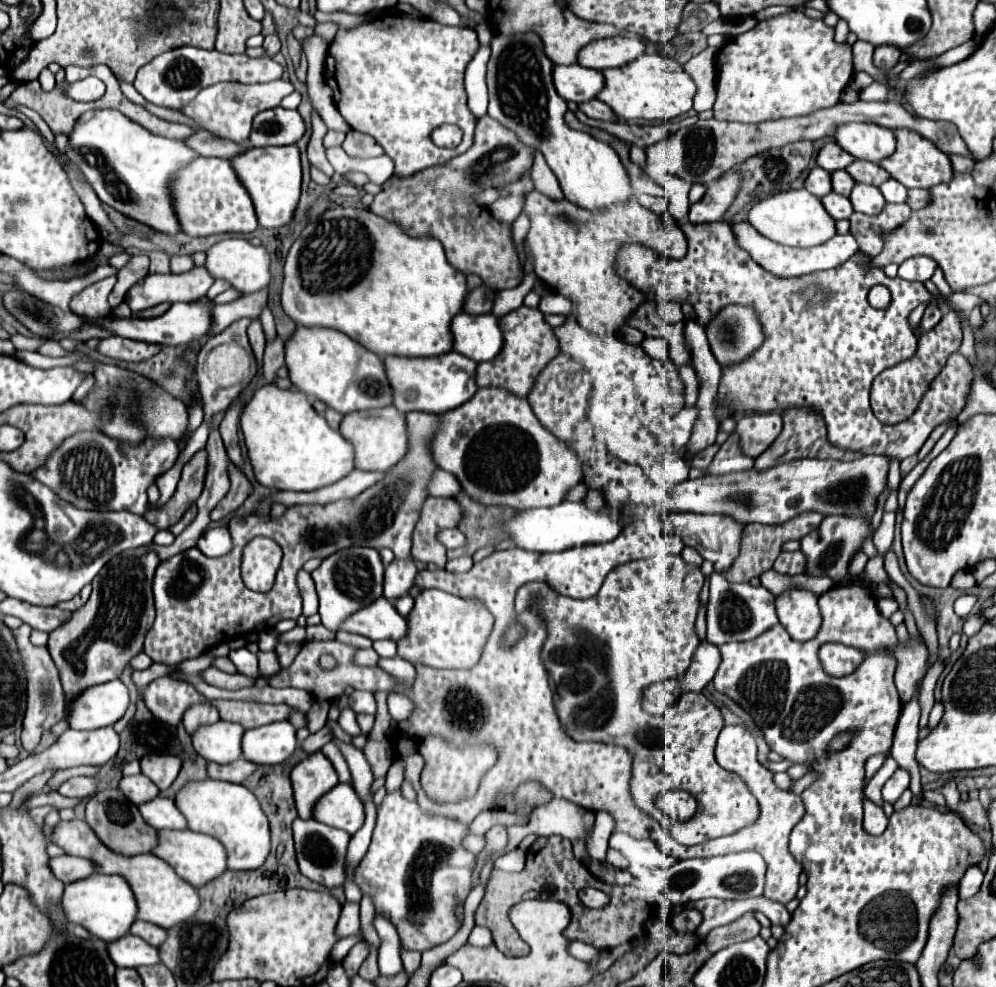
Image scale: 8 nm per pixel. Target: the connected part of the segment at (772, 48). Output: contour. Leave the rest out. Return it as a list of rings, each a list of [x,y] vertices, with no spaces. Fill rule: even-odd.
[[[793,10],[763,20],[753,30],[723,44],[717,54],[717,72],[713,118],[761,124],[779,118],[807,116],[839,104],[841,92],[847,88],[855,70],[851,44],[835,42],[835,30],[831,26]]]

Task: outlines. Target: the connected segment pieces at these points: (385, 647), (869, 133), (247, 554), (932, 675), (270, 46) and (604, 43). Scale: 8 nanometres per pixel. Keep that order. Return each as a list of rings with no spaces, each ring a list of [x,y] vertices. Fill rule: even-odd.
[[[393,640],[373,642],[373,648],[375,648],[375,652],[377,652],[381,658],[395,658],[395,656],[397,656],[397,644],[395,644]]]
[[[859,122],[837,128],[835,140],[843,150],[853,154],[855,158],[869,160],[875,164],[891,156],[897,146],[893,130],[875,124],[859,124]]]
[[[263,536],[251,540],[243,552],[243,582],[251,590],[271,590],[275,584],[275,572],[279,570],[283,552],[275,540]]]
[[[935,662],[929,668],[929,672],[923,678],[923,682],[921,682],[921,690],[919,690],[919,706],[921,706],[920,728],[928,725],[929,714],[935,703],[935,684],[937,684],[937,678],[939,678],[941,672],[943,672],[943,662]]]
[[[275,32],[275,34],[267,34],[263,46],[265,46],[265,50],[267,50],[267,56],[275,56],[275,54],[281,50],[281,40],[279,40],[277,32]]]
[[[615,36],[587,44],[579,52],[579,64],[593,70],[607,70],[629,64],[641,54],[645,54],[645,42],[641,38]]]

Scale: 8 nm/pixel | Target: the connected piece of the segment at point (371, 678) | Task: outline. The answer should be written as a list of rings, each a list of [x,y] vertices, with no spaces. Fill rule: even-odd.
[[[327,640],[327,642],[305,642],[301,652],[295,656],[293,664],[289,668],[283,668],[279,674],[269,678],[269,684],[275,688],[285,688],[285,686],[293,686],[293,688],[303,688],[309,694],[313,694],[313,698],[325,698],[325,700],[333,700],[337,698],[347,686],[353,686],[355,690],[369,690],[369,692],[377,692],[377,690],[387,690],[387,692],[397,692],[397,684],[395,680],[383,672],[381,668],[365,668],[355,664],[355,652],[357,648],[351,644],[343,644],[339,640]],[[323,654],[331,654],[337,660],[337,666],[333,670],[323,670],[319,666],[319,658]]]

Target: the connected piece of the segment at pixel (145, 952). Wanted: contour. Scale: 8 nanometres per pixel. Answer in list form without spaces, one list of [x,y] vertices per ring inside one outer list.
[[[133,934],[111,942],[107,950],[117,968],[139,968],[139,966],[151,966],[161,962],[159,950]]]

